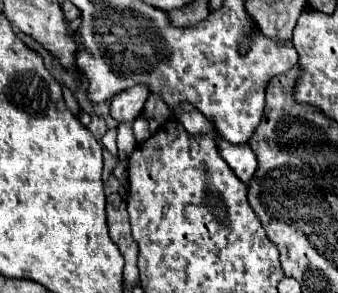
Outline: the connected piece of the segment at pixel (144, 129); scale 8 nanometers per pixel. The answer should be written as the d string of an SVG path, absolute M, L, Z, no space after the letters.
M141 112L133 122L133 133L137 143L142 143L151 136L148 126L148 120Z

